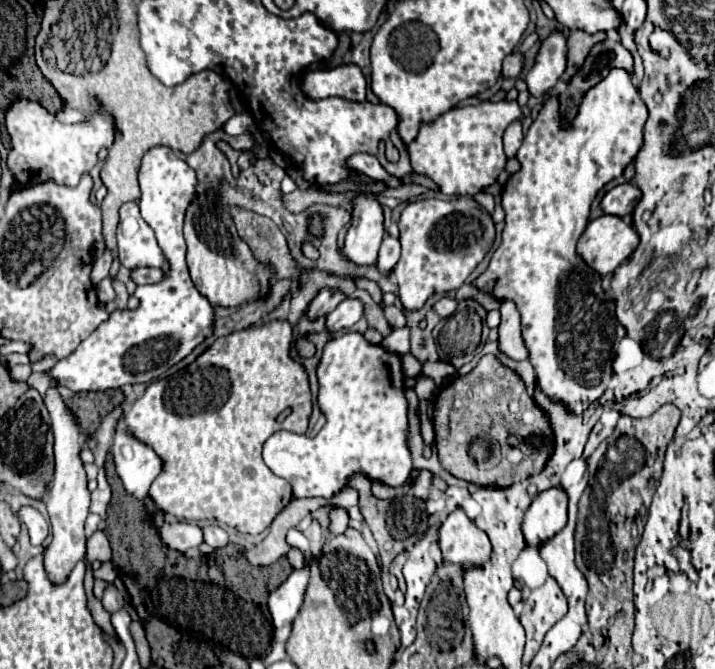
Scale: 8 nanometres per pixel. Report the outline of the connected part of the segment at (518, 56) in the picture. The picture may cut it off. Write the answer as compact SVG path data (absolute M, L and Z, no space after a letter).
M512 52L504 58L504 64L502 64L502 78L518 78L518 74L522 72L524 68L524 54L522 52Z

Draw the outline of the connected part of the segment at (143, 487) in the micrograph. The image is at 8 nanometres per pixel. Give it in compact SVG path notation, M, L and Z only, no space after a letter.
M116 430L112 458L126 492L138 500L146 498L150 484L162 472L162 462L156 452L132 438L128 432Z

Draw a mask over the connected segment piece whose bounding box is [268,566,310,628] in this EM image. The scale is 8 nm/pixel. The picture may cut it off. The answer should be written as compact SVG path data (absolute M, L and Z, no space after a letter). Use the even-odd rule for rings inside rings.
M308 566L302 570L294 570L278 590L270 592L268 610L272 616L272 624L276 628L282 628L284 624L294 622L296 614L300 612L300 606L304 604L308 578L310 578Z

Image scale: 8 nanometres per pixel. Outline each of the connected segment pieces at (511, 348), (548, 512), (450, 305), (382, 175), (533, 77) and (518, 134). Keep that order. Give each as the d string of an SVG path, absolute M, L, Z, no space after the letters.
M512 300L502 302L500 314L502 314L502 322L498 326L500 350L514 360L524 360L528 356L528 348L524 346L524 338L520 330L520 312L516 310L516 302Z
M550 488L542 492L524 514L522 530L526 546L542 546L550 538L554 538L564 528L566 508L566 492L562 492L560 488Z
M440 298L438 302L436 302L436 306L434 306L434 310L438 312L438 316L440 318L448 318L448 316L452 316L454 314L454 310L456 310L456 306L458 306L458 302L454 300L454 298Z
M354 154L352 158L348 158L348 168L366 174L366 176L370 176L372 180L380 180L380 182L388 184L390 188L400 186L400 180L394 178L394 176L390 176L390 174L378 164L376 156L372 156L372 154Z
M552 34L542 42L536 64L526 76L530 96L544 96L552 90L566 68L566 38L562 34Z
M516 120L504 132L504 152L506 152L506 156L514 158L520 144L522 144L522 122Z

